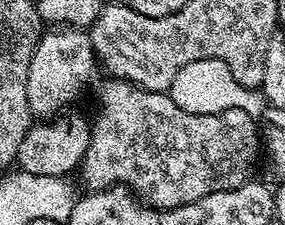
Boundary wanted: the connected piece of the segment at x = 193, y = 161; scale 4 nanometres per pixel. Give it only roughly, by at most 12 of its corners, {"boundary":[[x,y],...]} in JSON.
{"boundary":[[108,78],[78,169],[161,209],[229,192],[262,156],[246,110],[190,114]]}

